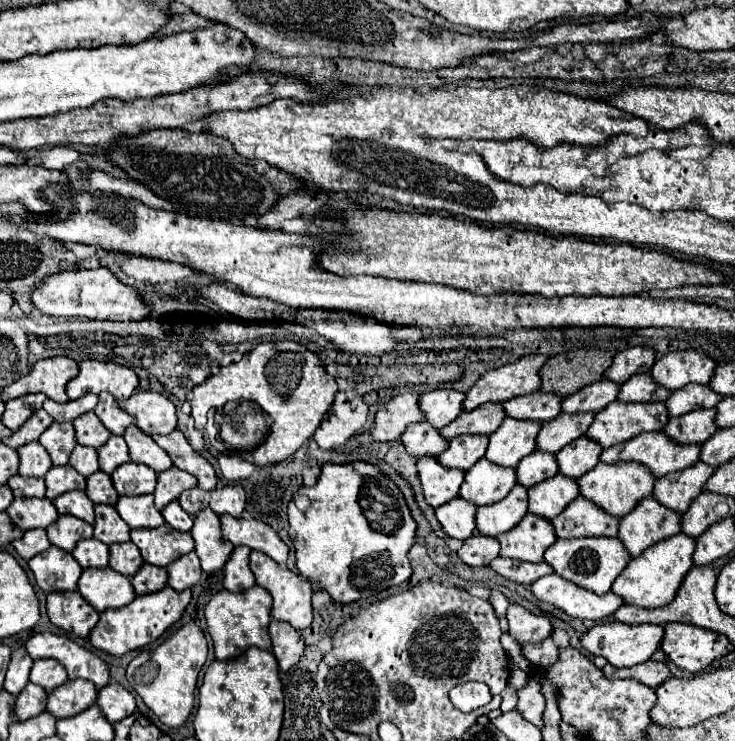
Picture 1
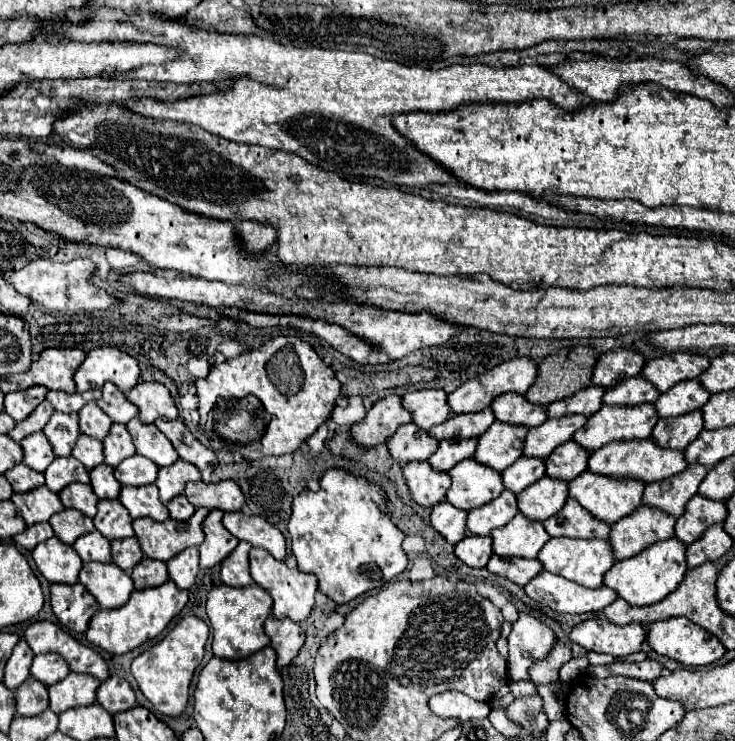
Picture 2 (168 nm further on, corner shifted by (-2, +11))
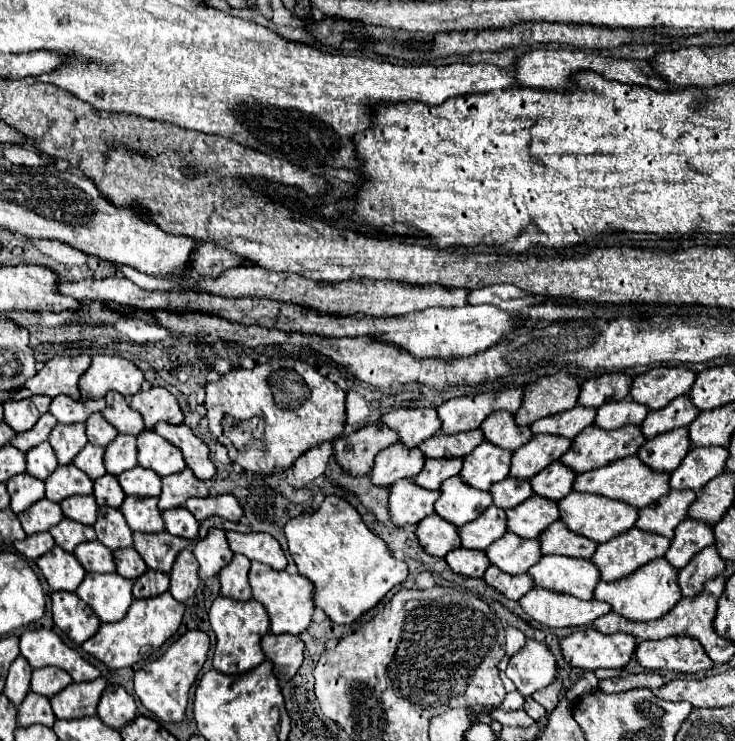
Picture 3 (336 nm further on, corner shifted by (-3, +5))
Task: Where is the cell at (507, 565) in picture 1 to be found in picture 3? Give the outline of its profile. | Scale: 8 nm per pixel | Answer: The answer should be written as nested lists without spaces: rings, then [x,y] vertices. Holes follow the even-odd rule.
[[[490,566],[486,570],[484,582],[488,586],[496,588],[500,594],[504,594],[508,600],[520,600],[528,590],[534,588],[534,582],[530,582],[528,574],[512,576],[512,574],[506,574],[506,572],[498,570],[496,566]]]

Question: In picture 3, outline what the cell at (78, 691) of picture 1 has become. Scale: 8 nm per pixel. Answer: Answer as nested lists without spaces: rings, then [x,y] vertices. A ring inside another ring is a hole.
[[[102,676],[92,682],[80,682],[80,684],[72,682],[58,696],[50,698],[56,718],[62,720],[62,718],[94,716],[104,688],[106,688],[106,680]]]

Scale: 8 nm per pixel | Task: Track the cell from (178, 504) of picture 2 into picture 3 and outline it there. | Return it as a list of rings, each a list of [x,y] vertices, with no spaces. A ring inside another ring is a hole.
[[[178,506],[174,510],[164,510],[162,518],[164,518],[164,524],[166,524],[166,532],[180,536],[180,538],[186,538],[186,540],[198,538],[200,524],[184,506],[182,508]]]

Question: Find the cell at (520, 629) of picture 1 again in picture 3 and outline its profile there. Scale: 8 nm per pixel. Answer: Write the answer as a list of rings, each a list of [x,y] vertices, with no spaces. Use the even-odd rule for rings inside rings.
[[[528,640],[526,646],[512,656],[506,676],[514,682],[522,696],[532,696],[536,690],[550,686],[556,678],[556,660],[546,644]]]

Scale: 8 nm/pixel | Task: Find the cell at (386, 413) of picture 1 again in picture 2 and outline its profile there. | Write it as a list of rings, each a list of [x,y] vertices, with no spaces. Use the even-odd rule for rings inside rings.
[[[389,394],[385,398],[381,398],[365,416],[365,420],[361,420],[359,424],[355,424],[351,428],[351,434],[355,438],[357,444],[371,448],[375,444],[385,442],[391,434],[395,434],[395,430],[401,424],[407,424],[413,420],[413,414],[401,406],[401,396],[397,394]]]

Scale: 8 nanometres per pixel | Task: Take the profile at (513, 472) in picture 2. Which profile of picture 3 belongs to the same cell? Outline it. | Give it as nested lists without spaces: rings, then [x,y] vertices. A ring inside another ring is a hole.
[[[504,478],[502,482],[494,484],[490,488],[490,494],[494,498],[494,506],[502,508],[502,510],[508,510],[508,508],[514,508],[518,504],[522,504],[526,498],[530,498],[534,492],[532,492],[532,486],[530,486],[530,480],[516,480],[516,478]]]

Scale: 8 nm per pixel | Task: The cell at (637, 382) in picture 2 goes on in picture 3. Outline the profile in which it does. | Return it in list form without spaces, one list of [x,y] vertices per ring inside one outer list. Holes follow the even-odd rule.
[[[622,400],[622,402],[608,402],[606,406],[598,408],[594,426],[602,430],[618,430],[626,424],[640,426],[642,420],[646,418],[648,410],[646,406],[638,406],[632,400]]]

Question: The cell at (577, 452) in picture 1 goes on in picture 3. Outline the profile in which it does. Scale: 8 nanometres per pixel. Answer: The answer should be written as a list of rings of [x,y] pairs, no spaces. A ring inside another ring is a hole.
[[[554,462],[554,466],[548,466],[546,470],[542,470],[542,474],[536,474],[530,484],[534,494],[558,502],[572,492],[570,486],[574,484],[574,478],[576,474],[570,474],[570,470],[562,466],[562,462]]]

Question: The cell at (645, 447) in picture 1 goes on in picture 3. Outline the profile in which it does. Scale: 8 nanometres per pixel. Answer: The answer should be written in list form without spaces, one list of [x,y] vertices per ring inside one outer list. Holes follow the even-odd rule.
[[[634,456],[634,458],[622,458],[622,462],[612,462],[610,466],[604,466],[602,470],[594,470],[594,474],[578,474],[572,490],[620,500],[640,510],[654,504],[658,498],[670,492],[670,486],[666,486],[668,480],[670,480],[670,474],[656,474]]]

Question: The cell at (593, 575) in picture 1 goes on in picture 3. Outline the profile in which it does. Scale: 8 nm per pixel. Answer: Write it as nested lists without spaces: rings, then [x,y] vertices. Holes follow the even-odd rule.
[[[542,556],[538,564],[528,570],[534,586],[552,592],[568,594],[580,600],[590,600],[594,586],[600,582],[598,568],[590,560]]]

